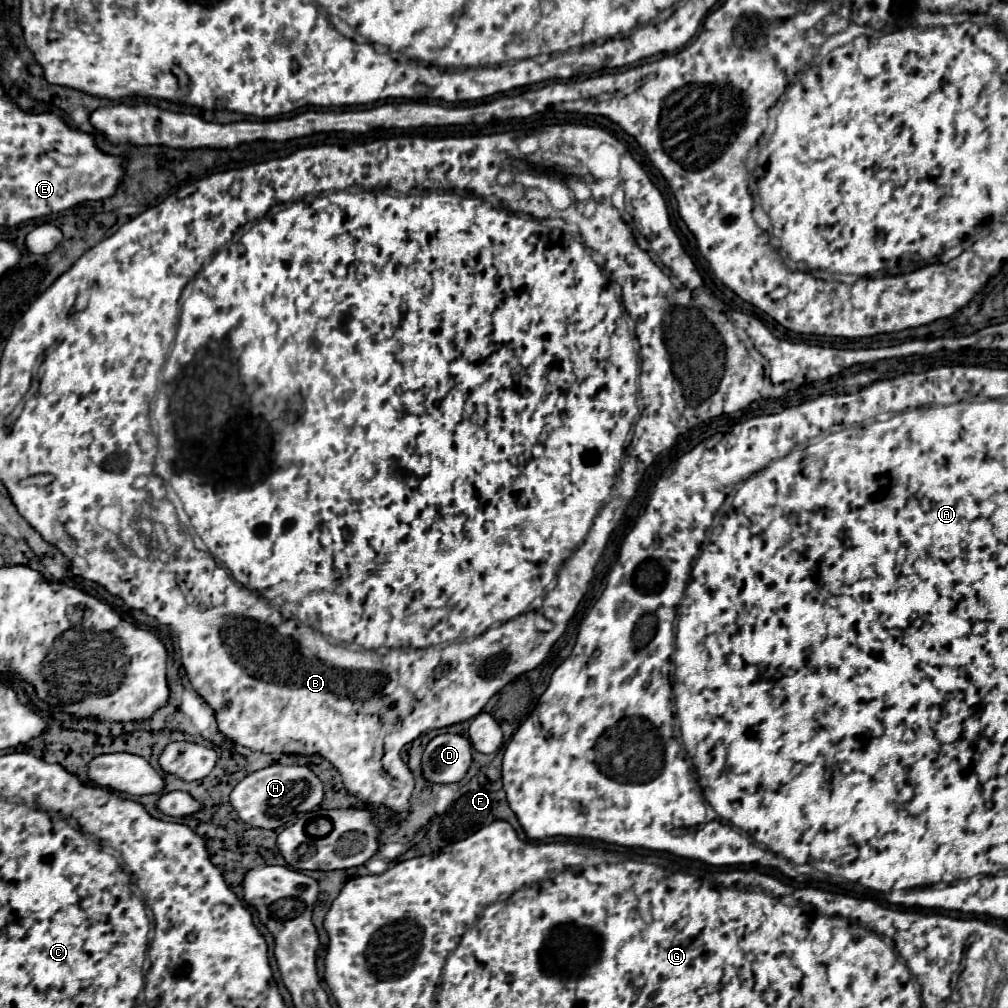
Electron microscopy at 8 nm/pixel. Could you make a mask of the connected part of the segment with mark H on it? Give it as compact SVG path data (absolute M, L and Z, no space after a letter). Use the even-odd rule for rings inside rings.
M272 764L268 768L248 774L230 794L230 804L236 808L238 816L258 828L278 828L296 822L300 812L310 812L322 802L322 780L308 766L284 766Z

